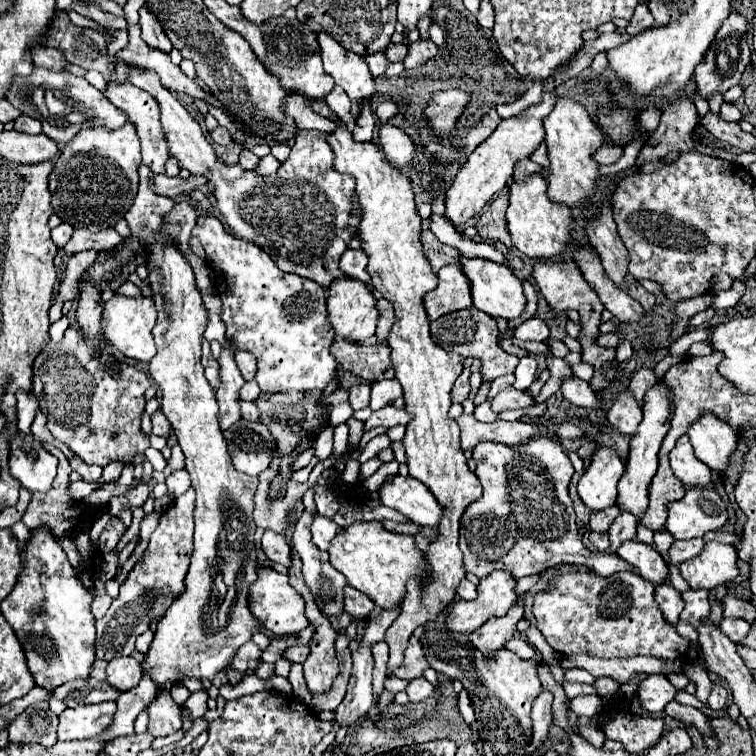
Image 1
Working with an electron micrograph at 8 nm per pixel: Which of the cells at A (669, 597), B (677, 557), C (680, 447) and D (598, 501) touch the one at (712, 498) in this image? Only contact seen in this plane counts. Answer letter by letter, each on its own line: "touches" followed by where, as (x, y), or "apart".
A: apart
B: touches (687, 538)
C: touches (698, 486)
D: apart

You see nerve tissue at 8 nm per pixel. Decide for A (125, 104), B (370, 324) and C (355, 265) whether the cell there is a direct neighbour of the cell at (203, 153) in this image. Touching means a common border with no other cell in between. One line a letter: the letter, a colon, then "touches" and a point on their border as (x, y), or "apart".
A: touches (159, 112)
B: touches (333, 280)
C: touches (338, 263)

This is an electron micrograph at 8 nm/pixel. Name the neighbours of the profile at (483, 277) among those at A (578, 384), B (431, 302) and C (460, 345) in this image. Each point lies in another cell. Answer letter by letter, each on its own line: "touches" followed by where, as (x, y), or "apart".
A: apart
B: touches (467, 283)
C: touches (483, 311)

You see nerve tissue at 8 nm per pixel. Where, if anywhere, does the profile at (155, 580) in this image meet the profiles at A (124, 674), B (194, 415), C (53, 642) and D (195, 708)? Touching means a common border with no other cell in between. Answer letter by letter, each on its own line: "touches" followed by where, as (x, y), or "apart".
A: touches (121, 656)
B: touches (190, 555)
C: touches (95, 639)
D: apart

